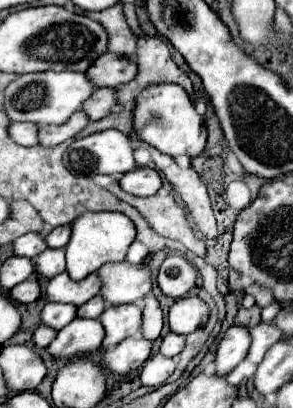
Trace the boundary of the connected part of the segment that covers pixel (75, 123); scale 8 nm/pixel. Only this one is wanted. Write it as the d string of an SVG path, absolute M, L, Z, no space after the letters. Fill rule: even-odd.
M78 110L78 112L74 112L74 116L70 116L68 122L64 122L60 126L40 126L38 140L46 148L58 146L58 144L74 138L78 132L82 132L86 124L88 124L88 116L82 110Z

